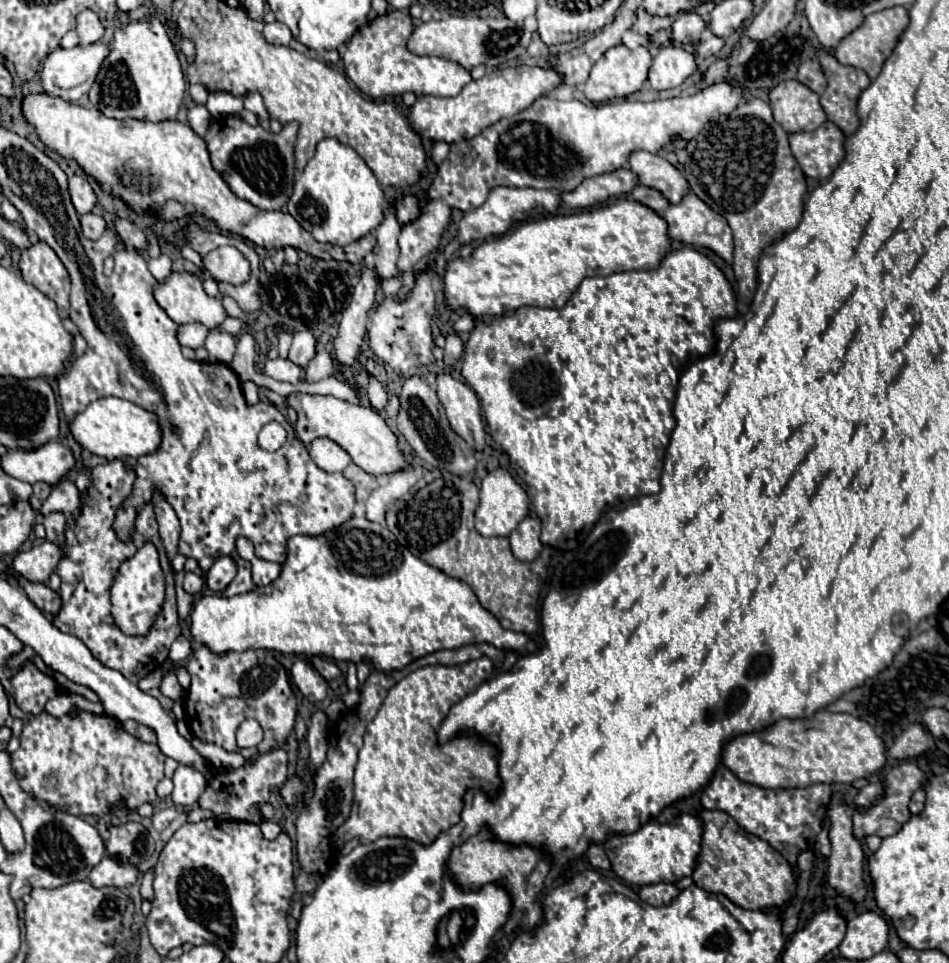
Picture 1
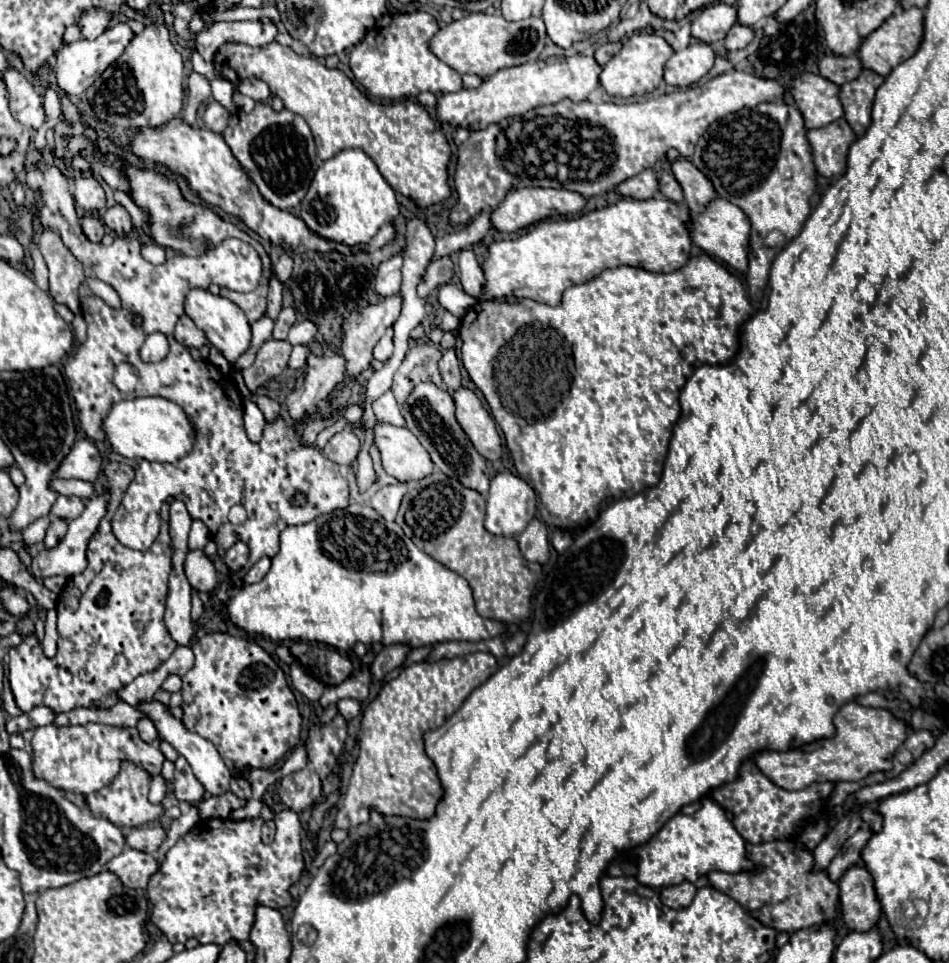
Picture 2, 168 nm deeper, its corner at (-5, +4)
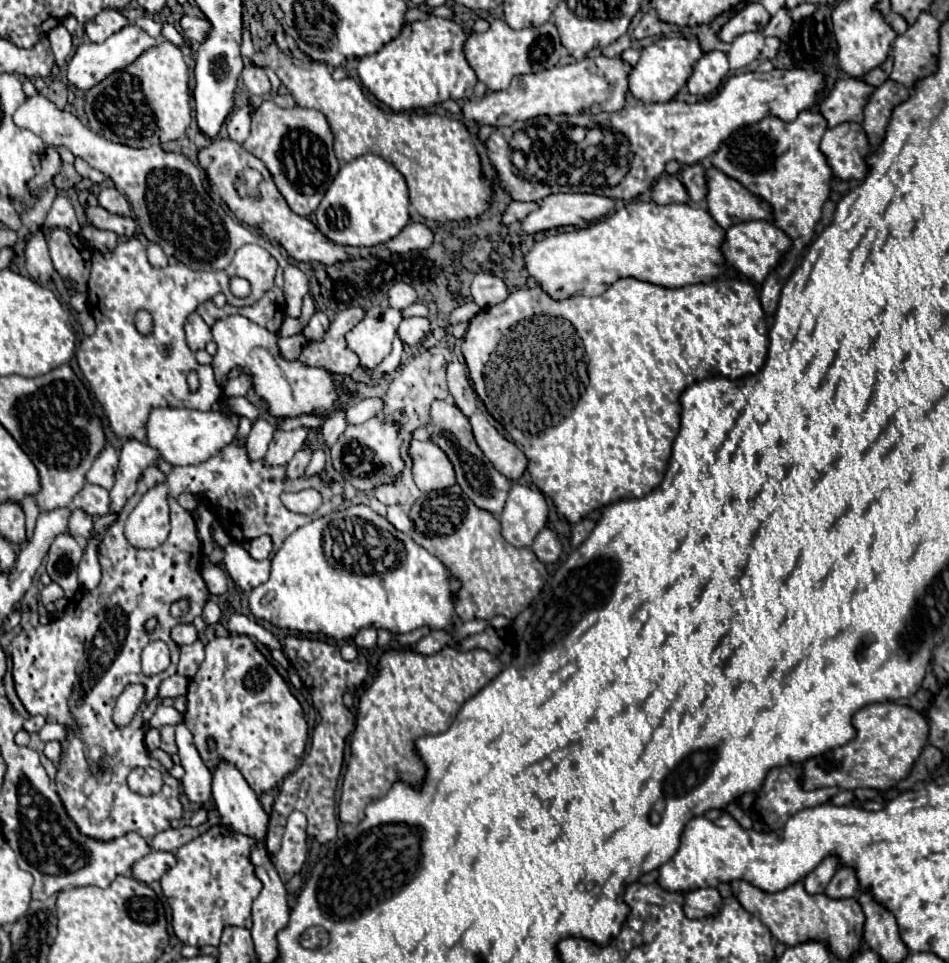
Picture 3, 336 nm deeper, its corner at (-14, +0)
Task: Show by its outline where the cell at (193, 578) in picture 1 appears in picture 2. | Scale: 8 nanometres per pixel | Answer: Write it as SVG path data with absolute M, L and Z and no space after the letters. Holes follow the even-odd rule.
M189 552L185 560L185 574L189 584L199 592L211 592L217 584L217 572L213 562L201 552Z

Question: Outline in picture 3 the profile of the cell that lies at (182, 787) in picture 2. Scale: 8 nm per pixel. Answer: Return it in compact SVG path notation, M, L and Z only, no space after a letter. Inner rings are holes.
M184 722L176 724L176 744L178 744L178 756L186 770L182 778L184 794L190 802L208 806L212 802L212 774L202 762L200 754L196 752L196 746L192 742L192 734L184 726Z

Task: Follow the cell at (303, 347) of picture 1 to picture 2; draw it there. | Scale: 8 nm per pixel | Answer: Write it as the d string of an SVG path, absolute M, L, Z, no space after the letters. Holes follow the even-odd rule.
M267 340L261 346L261 350L257 352L257 358L255 358L253 366L241 372L243 380L245 380L245 386L249 388L249 392L255 392L269 378L279 376L281 372L277 372L277 368L285 368L287 366L289 352L291 352L291 344L289 342Z

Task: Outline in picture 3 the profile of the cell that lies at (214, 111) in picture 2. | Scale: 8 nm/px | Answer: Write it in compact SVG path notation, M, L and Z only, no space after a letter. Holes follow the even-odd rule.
M244 106L244 108L236 108L228 122L226 122L226 128L228 128L228 134L234 142L244 142L248 136L250 136L250 122L252 122L252 108L250 106Z

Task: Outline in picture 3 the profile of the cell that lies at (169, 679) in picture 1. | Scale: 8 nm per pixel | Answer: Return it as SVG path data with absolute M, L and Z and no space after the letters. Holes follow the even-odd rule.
M174 674L168 680L162 680L160 688L158 688L158 698L178 698L182 694L186 694L188 688L188 678Z

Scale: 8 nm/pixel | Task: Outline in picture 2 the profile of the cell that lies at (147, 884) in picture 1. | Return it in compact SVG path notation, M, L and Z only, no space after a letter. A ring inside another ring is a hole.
M191 806L187 814L179 816L177 820L173 820L173 824L171 824L171 828L169 828L169 832L167 832L165 842L163 842L163 844L159 846L159 850L157 850L157 852L159 852L159 856L157 856L157 864L159 864L159 866L163 864L163 858L165 858L167 850L169 850L181 836L185 836L199 820L201 820L201 812L199 812L197 806Z

